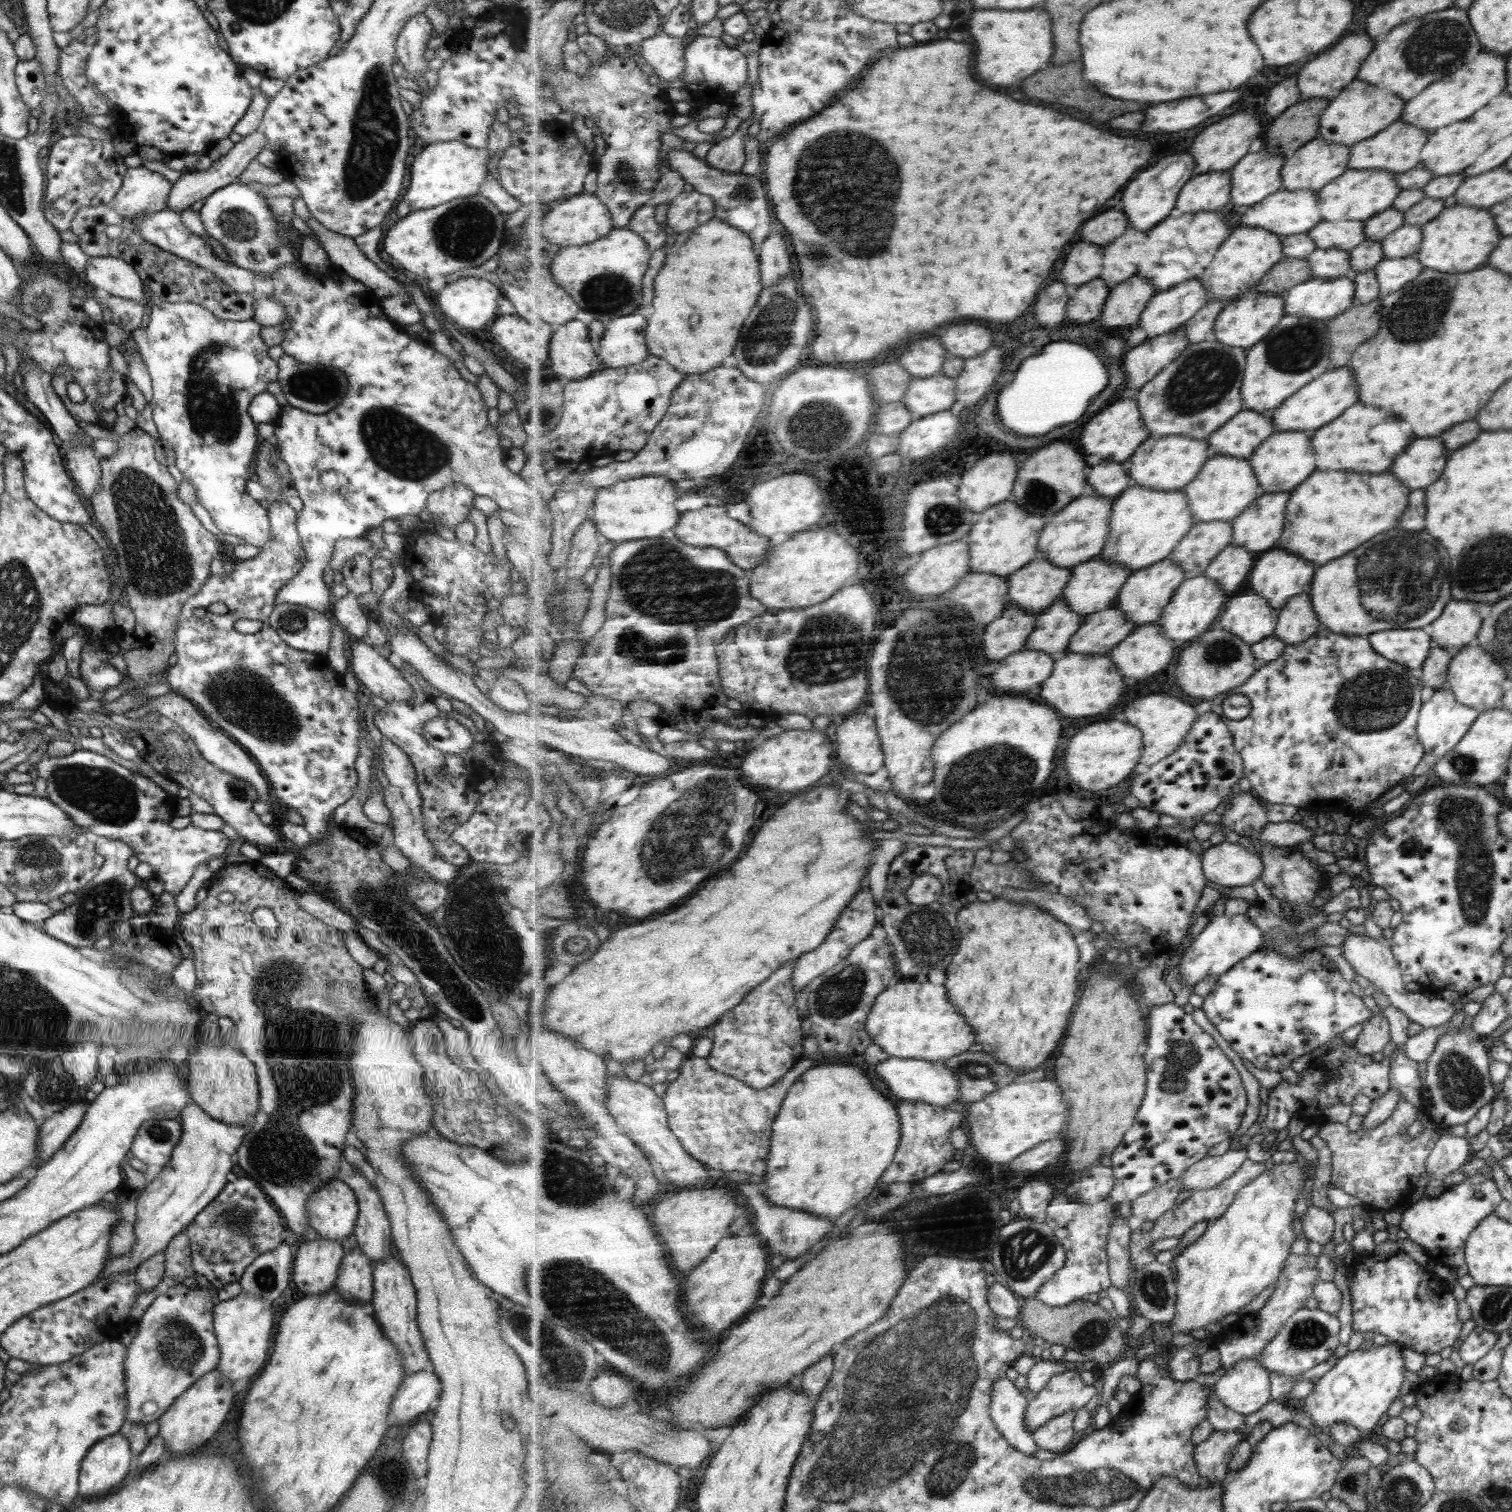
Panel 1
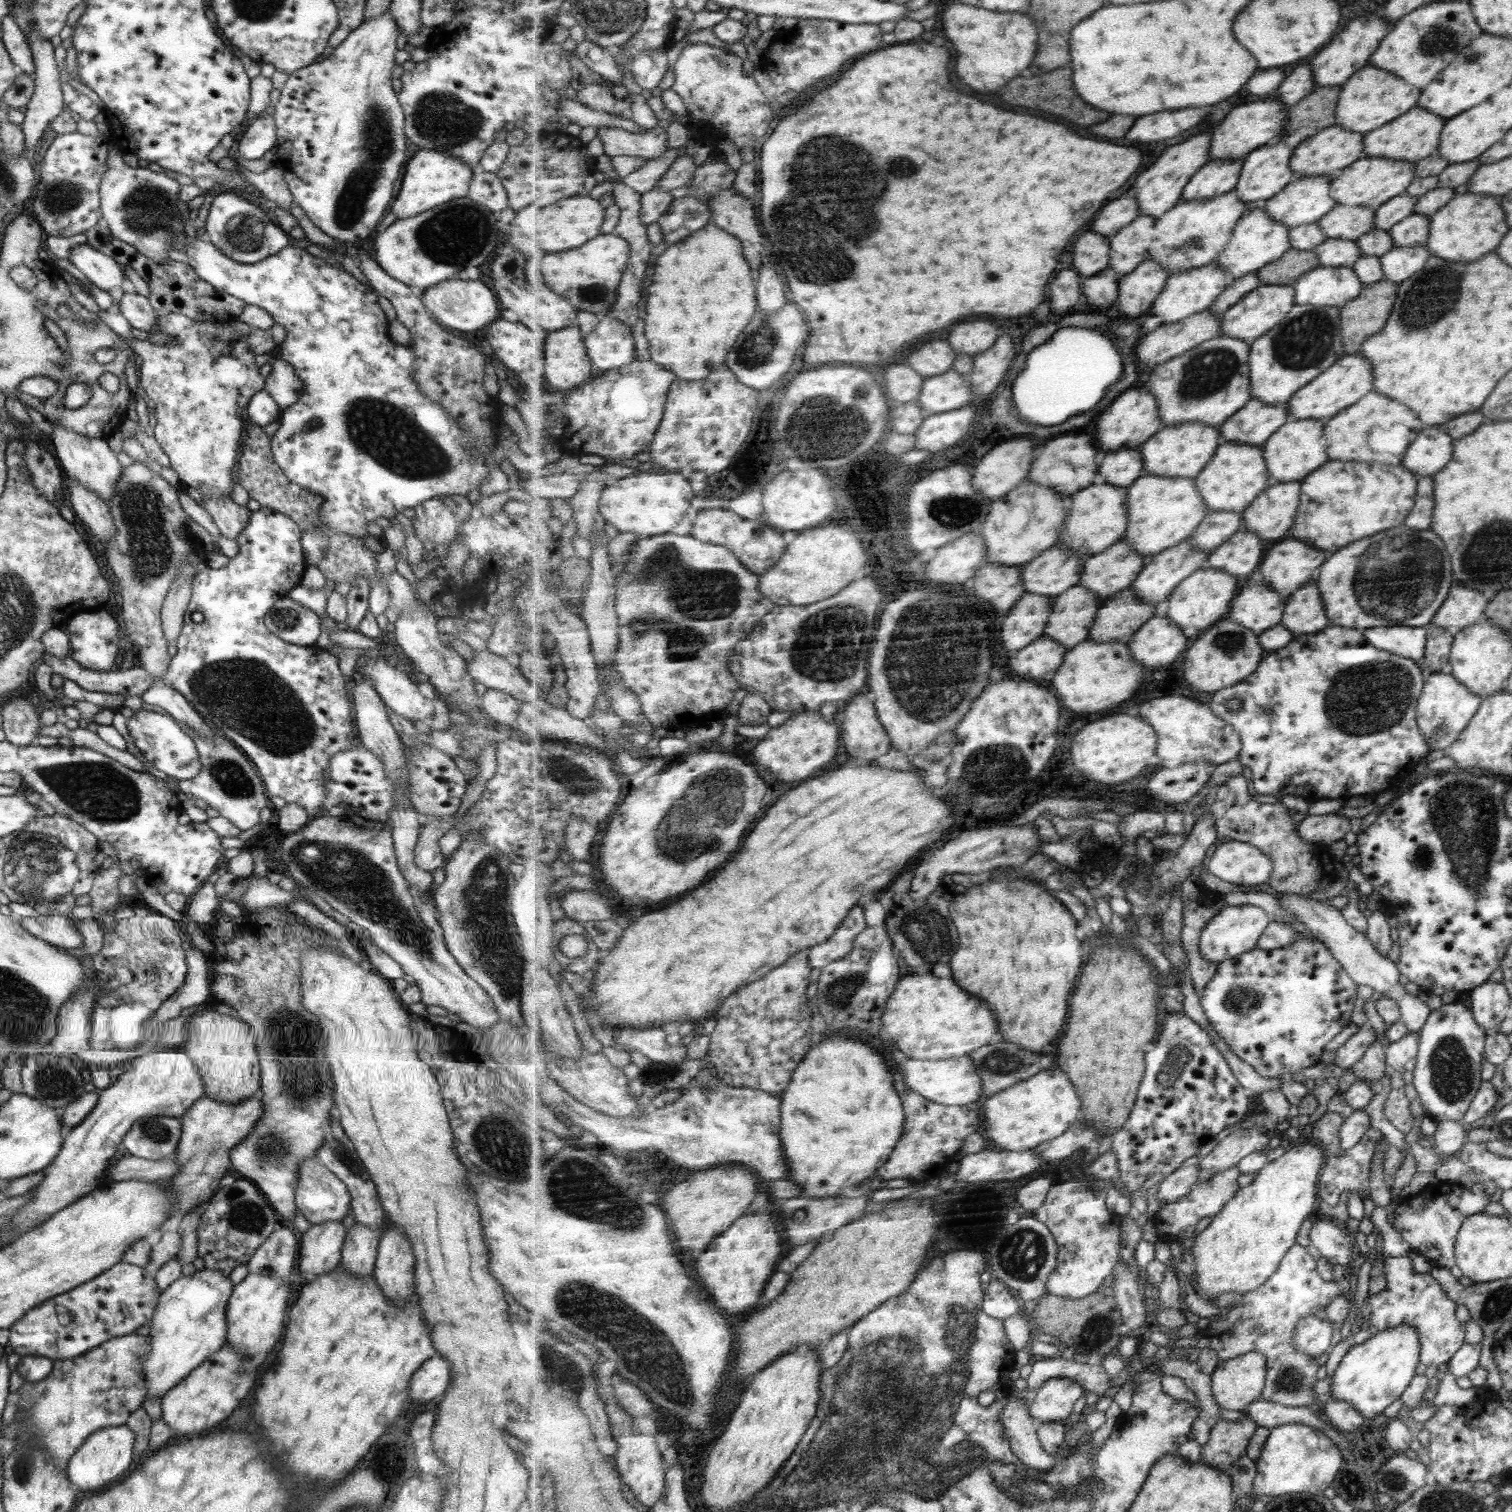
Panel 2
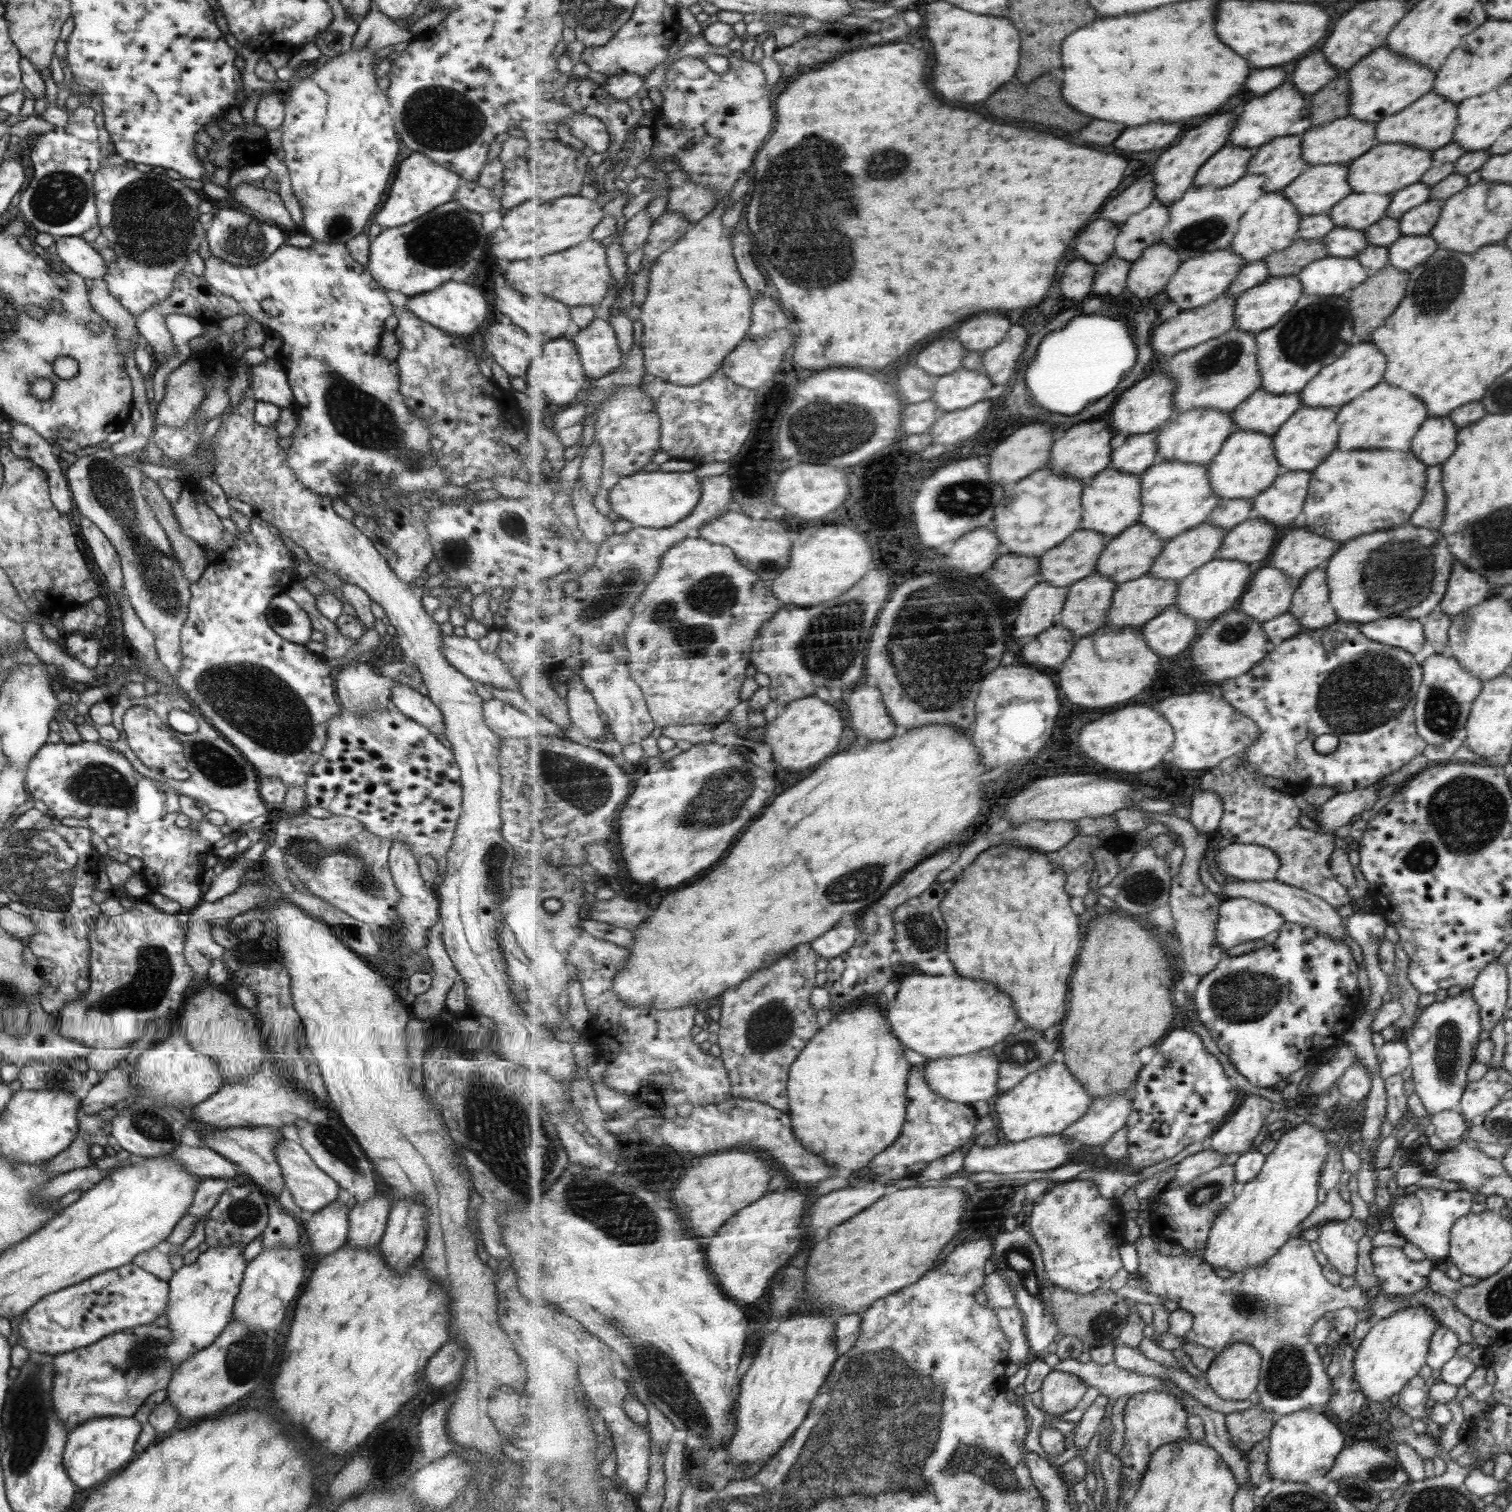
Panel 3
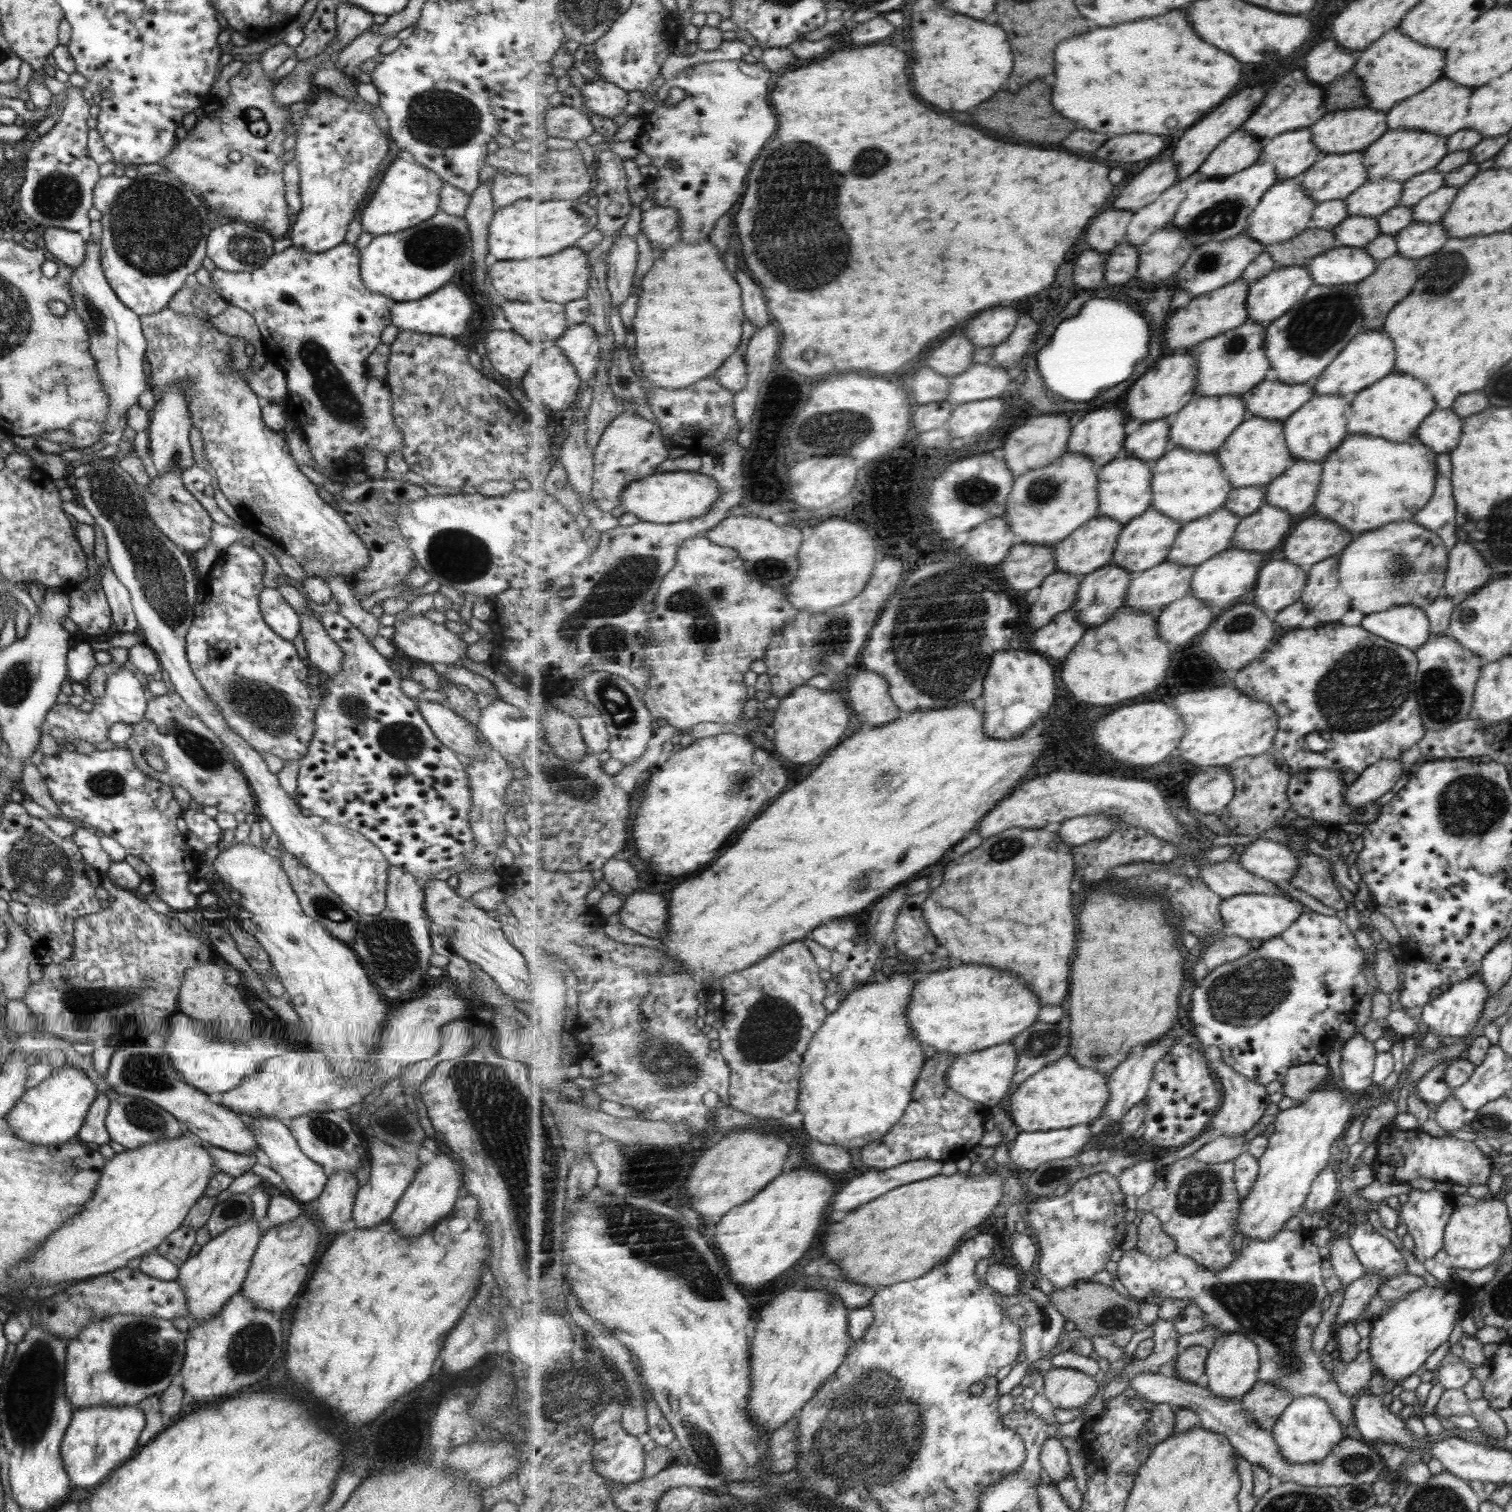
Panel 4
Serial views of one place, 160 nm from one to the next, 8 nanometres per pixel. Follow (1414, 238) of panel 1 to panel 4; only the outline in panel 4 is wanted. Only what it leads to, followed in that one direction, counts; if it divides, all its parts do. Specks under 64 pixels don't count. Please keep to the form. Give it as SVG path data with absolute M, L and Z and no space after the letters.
M1442 185L1436 192L1428 194L1422 198L1416 206L1412 208L1414 221L1422 222L1440 222L1441 218L1450 208L1450 204L1456 197L1457 188Z

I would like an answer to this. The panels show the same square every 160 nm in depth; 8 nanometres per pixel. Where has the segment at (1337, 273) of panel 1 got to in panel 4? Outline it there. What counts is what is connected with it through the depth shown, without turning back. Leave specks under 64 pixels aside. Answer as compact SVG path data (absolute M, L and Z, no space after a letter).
M1348 215L1334 228L1333 233L1342 245L1364 249L1380 233L1377 219Z

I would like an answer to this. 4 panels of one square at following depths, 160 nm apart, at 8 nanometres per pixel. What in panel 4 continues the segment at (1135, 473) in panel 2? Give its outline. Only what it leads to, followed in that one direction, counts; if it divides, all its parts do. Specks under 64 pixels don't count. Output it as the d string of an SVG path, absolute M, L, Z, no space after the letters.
M1169 418L1144 422L1141 429L1129 434L1126 453L1153 465L1173 446Z

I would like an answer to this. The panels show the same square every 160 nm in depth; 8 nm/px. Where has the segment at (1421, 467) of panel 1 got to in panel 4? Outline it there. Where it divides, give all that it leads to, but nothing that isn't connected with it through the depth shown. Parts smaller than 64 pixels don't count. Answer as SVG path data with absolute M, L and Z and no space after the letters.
M1436 408L1421 422L1417 435L1433 453L1449 453L1460 442L1462 423L1451 408Z

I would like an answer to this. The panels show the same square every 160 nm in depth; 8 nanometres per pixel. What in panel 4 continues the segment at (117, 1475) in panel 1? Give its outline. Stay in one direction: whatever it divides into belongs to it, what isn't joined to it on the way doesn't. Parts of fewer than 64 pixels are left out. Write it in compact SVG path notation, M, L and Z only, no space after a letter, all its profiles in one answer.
M137 1405L73 1409L72 1420L64 1433L60 1449L72 1486L90 1488L103 1482L112 1471L130 1460L138 1449L138 1437L144 1427L145 1414Z

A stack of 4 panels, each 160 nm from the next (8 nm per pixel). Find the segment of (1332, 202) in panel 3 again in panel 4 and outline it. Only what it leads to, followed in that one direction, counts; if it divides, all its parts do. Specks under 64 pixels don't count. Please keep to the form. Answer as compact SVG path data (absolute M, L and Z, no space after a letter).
M1363 151L1327 154L1302 176L1306 194L1318 204L1345 201L1368 180Z

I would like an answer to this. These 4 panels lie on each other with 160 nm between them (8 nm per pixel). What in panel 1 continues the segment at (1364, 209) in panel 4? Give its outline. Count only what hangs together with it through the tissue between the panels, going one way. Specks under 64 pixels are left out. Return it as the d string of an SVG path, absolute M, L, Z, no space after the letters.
M1361 220L1322 221L1309 233L1319 247L1348 253L1367 238L1364 229L1365 221Z

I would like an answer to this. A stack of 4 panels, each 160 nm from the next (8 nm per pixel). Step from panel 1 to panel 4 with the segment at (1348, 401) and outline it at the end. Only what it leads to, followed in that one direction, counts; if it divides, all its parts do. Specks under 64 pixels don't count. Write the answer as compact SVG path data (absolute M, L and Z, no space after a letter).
M1382 328L1358 333L1340 352L1340 356L1313 382L1316 395L1338 395L1351 399L1362 389L1376 384L1390 374L1395 368L1396 353L1395 346L1388 337Z

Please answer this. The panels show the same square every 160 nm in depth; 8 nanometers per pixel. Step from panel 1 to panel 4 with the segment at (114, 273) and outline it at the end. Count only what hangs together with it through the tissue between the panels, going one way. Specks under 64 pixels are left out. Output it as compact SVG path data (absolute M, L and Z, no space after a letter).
M46 227L42 237L46 250L75 269L83 263L87 242L79 232L65 228Z

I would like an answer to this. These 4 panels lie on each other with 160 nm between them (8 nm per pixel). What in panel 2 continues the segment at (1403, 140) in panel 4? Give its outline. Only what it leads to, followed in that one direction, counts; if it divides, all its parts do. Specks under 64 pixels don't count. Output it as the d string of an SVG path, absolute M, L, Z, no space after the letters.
M1361 156L1331 179L1332 198L1337 206L1363 206L1377 209L1394 196L1402 195L1415 177L1415 163Z

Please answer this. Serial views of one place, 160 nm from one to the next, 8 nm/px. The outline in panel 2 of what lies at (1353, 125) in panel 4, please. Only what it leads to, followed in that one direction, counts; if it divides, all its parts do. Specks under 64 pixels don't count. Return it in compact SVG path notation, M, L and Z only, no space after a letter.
M1336 124L1314 137L1301 141L1293 154L1293 169L1299 178L1325 176L1330 179L1337 176L1342 169L1346 169L1364 155L1364 134L1342 130Z

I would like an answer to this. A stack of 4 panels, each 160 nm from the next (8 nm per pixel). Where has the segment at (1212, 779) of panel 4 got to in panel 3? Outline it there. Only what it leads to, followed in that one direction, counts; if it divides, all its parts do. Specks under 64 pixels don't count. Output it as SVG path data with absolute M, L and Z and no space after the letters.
M1200 786L1192 797L1191 812L1190 818L1201 833L1208 839L1212 835L1219 837L1218 830L1226 812L1224 798L1216 791Z

